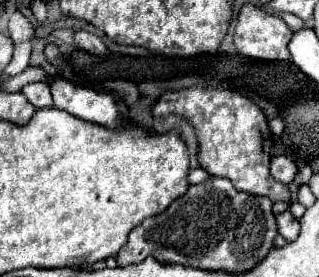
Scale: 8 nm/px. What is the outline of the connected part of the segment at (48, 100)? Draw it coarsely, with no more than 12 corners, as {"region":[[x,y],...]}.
{"region":[[45,82],[21,90],[35,108],[51,108],[51,88]]}

